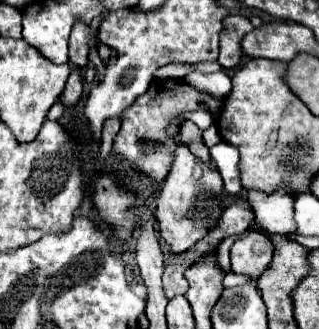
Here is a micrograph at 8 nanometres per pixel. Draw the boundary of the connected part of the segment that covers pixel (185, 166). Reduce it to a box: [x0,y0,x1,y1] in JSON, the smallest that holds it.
[156,145,224,253]

